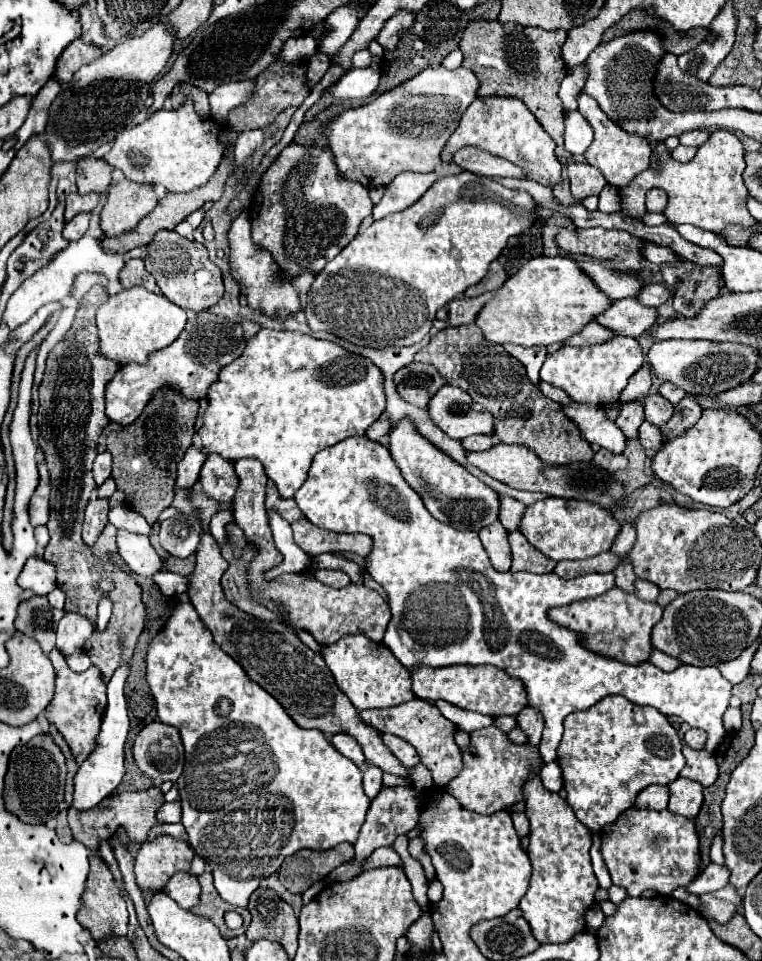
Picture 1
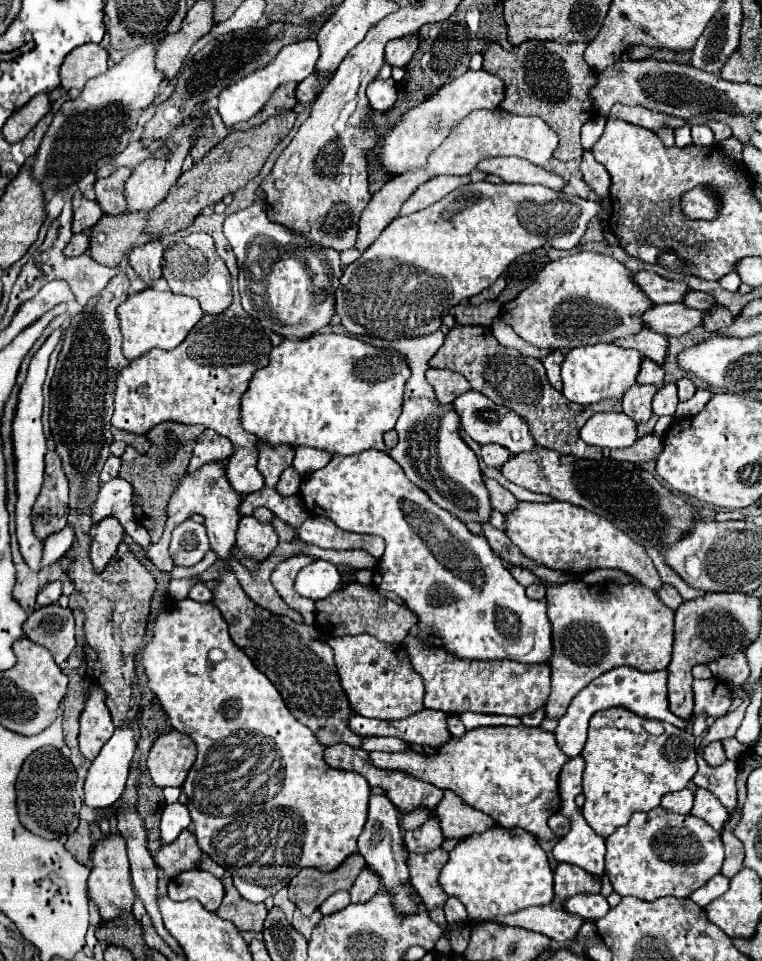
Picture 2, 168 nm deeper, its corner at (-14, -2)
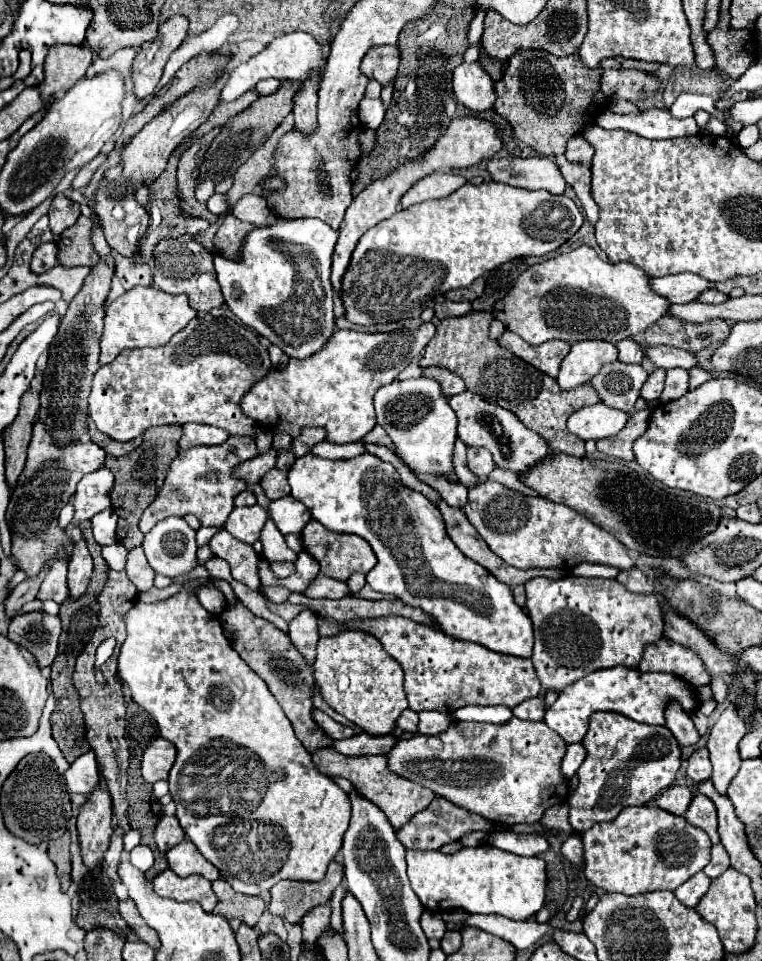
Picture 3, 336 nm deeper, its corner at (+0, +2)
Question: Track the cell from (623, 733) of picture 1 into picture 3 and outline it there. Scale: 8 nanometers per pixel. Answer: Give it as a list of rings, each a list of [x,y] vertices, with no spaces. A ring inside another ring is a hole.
[[[594,713],[590,719],[590,729],[582,741],[588,755],[586,761],[578,769],[578,787],[568,797],[570,815],[568,821],[574,831],[586,831],[600,821],[612,821],[616,815],[630,805],[646,805],[656,793],[668,789],[680,769],[680,747],[670,733],[668,727],[654,727],[654,725],[638,725],[618,713]]]

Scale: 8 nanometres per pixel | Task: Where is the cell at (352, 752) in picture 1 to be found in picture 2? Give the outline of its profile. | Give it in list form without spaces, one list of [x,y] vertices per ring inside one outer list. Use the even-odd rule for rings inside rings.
[[[478,727],[468,731],[460,739],[448,741],[436,755],[418,755],[414,751],[410,753],[384,753],[384,751],[370,751],[368,753],[374,767],[380,769],[402,769],[408,771],[428,783],[436,783],[440,789],[452,789],[458,797],[462,797],[470,807],[490,815],[496,823],[502,827],[522,827],[530,831],[534,837],[552,841],[556,835],[548,827],[548,817],[554,815],[560,807],[558,797],[558,773],[562,765],[568,761],[568,757],[558,749],[554,733],[546,733],[538,727]]]

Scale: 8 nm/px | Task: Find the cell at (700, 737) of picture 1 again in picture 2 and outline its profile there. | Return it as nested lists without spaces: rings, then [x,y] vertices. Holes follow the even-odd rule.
[[[712,741],[704,747],[704,759],[710,763],[710,765],[720,765],[720,761],[724,761],[724,749],[722,749],[722,743],[720,741]]]

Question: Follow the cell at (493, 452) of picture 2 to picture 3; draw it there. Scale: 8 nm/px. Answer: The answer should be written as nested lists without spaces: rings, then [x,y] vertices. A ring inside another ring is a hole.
[[[468,447],[468,469],[480,477],[486,479],[490,471],[494,469],[494,459],[490,457],[490,451],[482,447]]]

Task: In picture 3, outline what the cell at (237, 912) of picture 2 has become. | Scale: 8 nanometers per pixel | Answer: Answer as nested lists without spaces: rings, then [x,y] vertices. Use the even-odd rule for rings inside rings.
[[[216,879],[212,883],[212,889],[218,897],[218,905],[214,907],[216,915],[222,915],[224,919],[240,919],[242,923],[254,927],[264,913],[264,901],[260,897],[242,895],[236,893],[226,879]]]

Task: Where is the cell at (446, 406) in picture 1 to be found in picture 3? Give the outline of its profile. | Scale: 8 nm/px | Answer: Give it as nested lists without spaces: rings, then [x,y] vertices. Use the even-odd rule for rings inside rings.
[[[464,391],[464,393],[450,397],[450,407],[454,409],[454,413],[458,417],[458,437],[470,447],[488,449],[494,457],[496,467],[522,475],[530,467],[538,465],[540,461],[544,461],[552,455],[548,441],[544,437],[540,437],[536,431],[530,431],[514,413],[480,399],[476,393]]]

